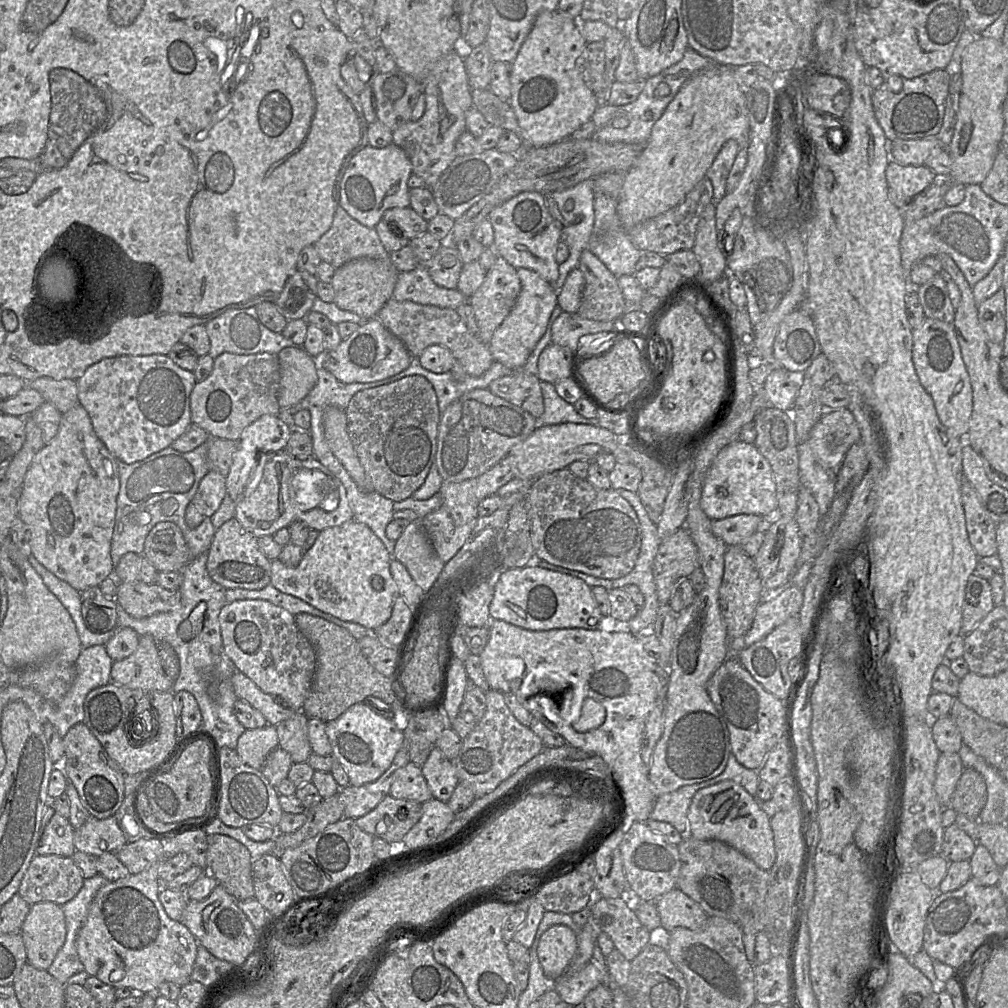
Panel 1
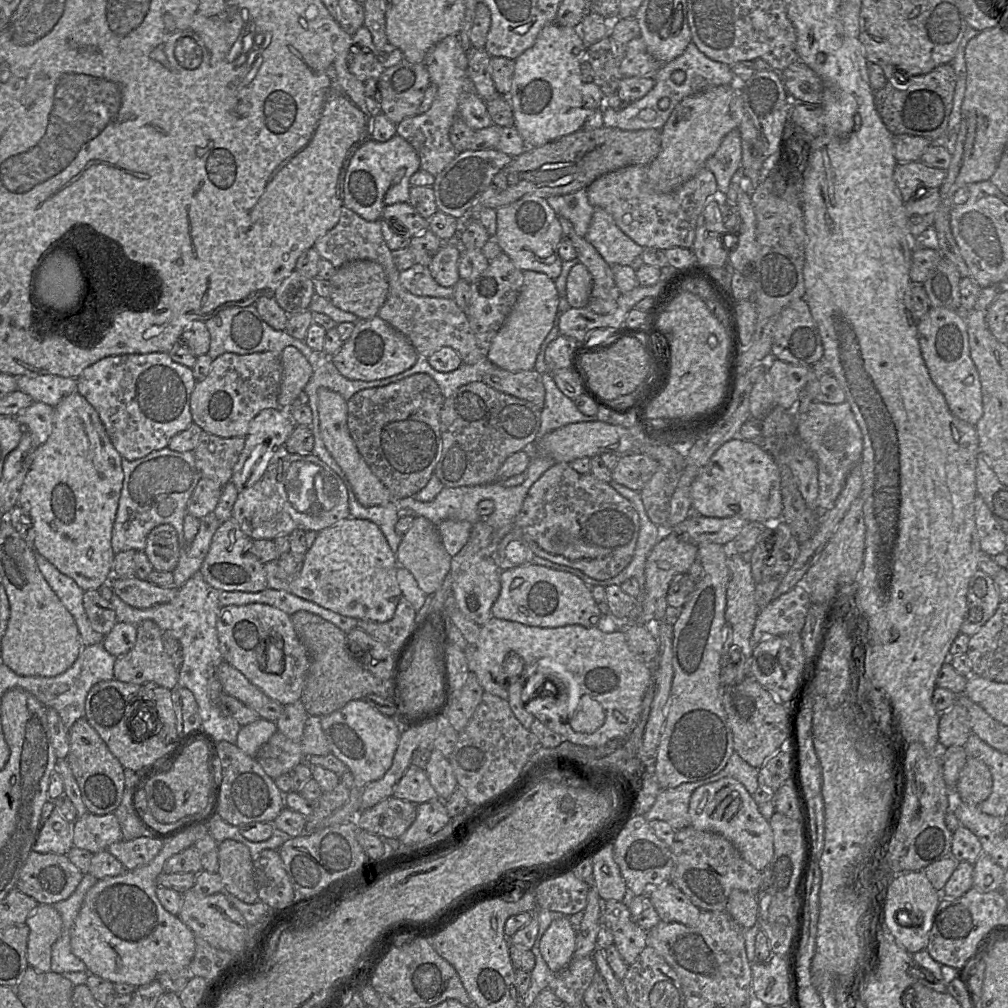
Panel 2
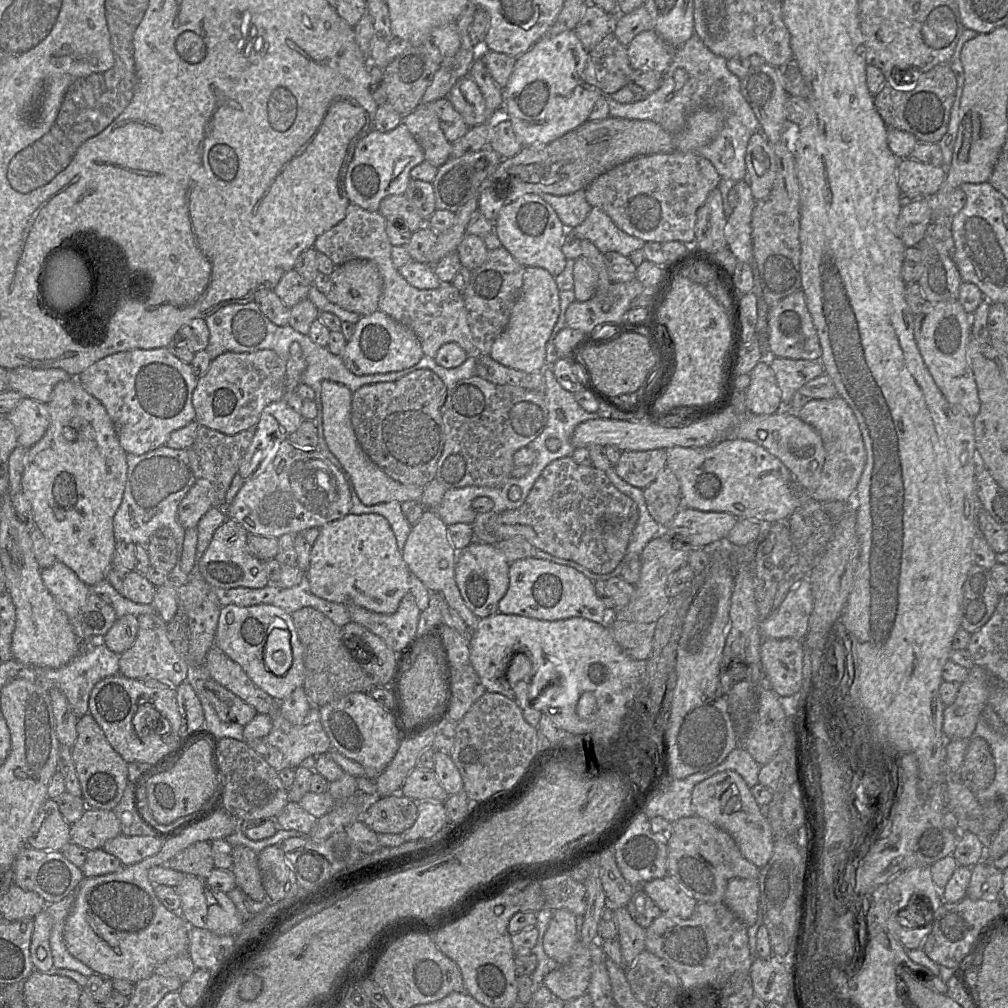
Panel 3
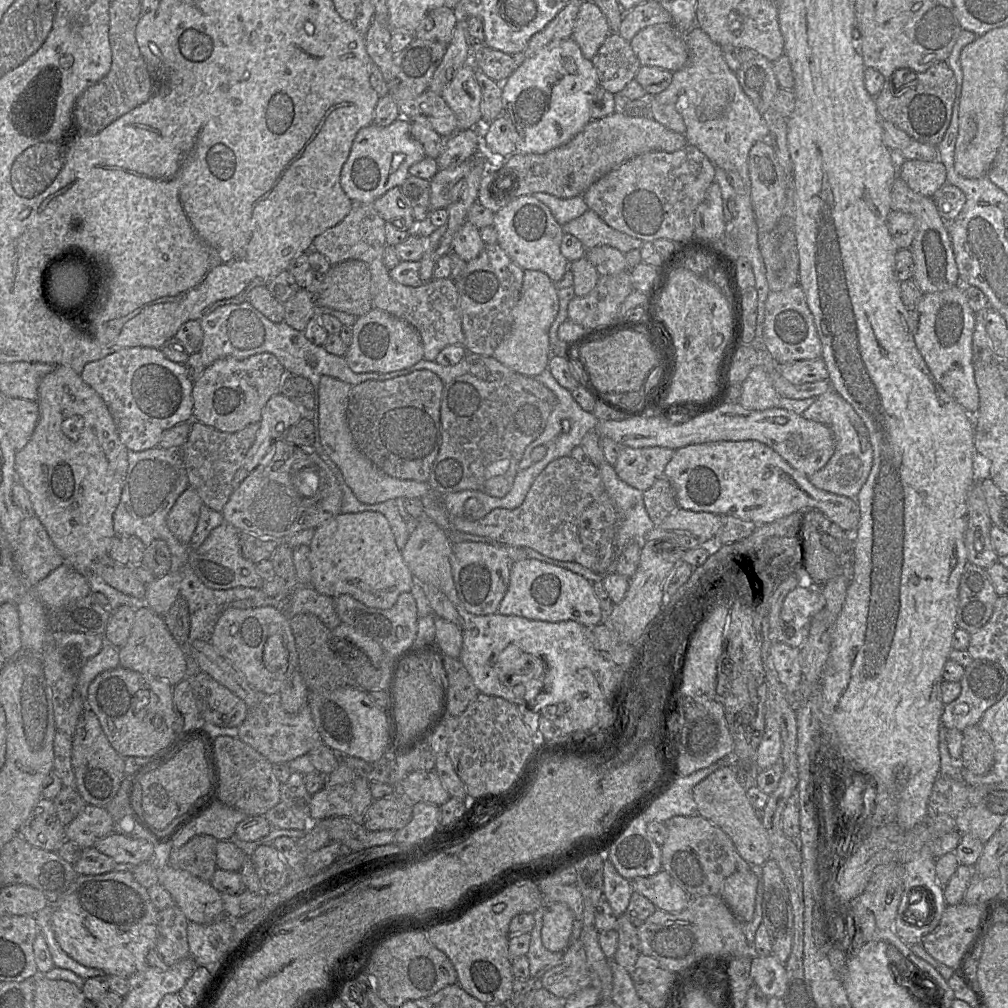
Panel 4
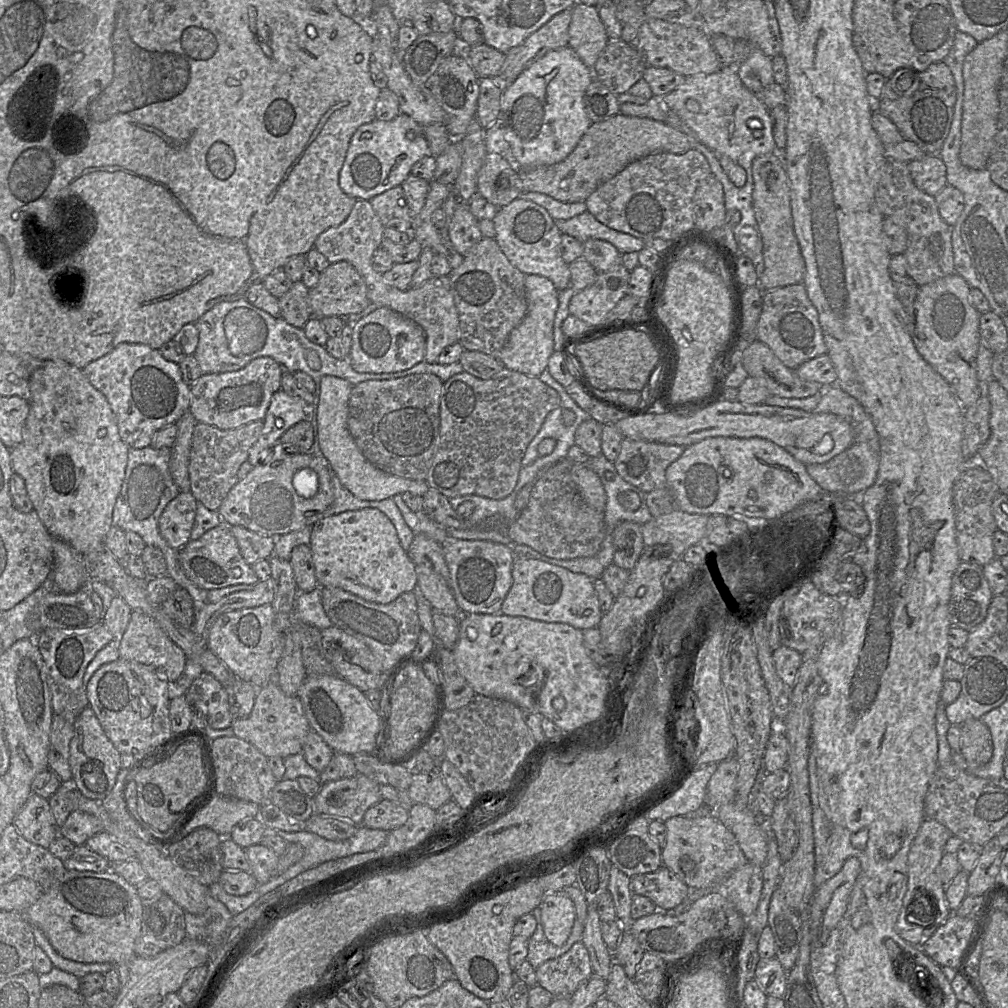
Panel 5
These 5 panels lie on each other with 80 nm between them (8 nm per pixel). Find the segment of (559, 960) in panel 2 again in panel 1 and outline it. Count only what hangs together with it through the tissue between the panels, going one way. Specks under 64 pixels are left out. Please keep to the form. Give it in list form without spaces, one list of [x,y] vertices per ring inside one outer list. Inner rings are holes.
[[[552,925],[541,935],[536,952],[549,981],[554,982],[566,973],[576,950],[576,933],[566,925]]]

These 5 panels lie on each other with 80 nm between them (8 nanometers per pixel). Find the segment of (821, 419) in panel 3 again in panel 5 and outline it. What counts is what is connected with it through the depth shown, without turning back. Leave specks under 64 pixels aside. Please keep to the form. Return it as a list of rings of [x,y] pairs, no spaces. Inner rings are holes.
[[[837,385],[821,387],[821,391],[803,399],[781,398],[770,395],[764,404],[783,408],[795,408],[806,412],[831,413],[844,418],[854,432],[852,445],[826,463],[805,465],[809,476],[824,490],[833,495],[853,495],[861,497],[863,492],[876,480],[879,461],[879,437],[870,416],[862,405]]]

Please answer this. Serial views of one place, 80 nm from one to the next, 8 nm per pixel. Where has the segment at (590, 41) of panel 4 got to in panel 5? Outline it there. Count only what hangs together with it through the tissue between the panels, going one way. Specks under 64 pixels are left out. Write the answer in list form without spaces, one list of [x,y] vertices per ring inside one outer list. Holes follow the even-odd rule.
[[[577,2],[569,25],[570,46],[589,68],[593,68],[609,38],[595,6]]]

